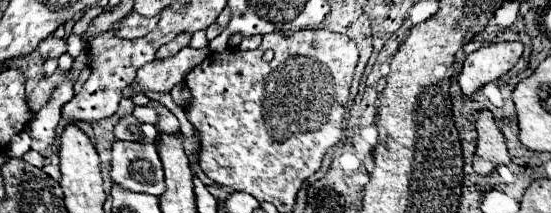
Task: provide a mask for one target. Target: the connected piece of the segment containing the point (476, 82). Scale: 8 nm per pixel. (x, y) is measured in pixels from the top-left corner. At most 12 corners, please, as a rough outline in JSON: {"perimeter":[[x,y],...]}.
{"perimeter":[[489,43],[459,73],[465,95],[497,81],[523,55],[523,43]]}

